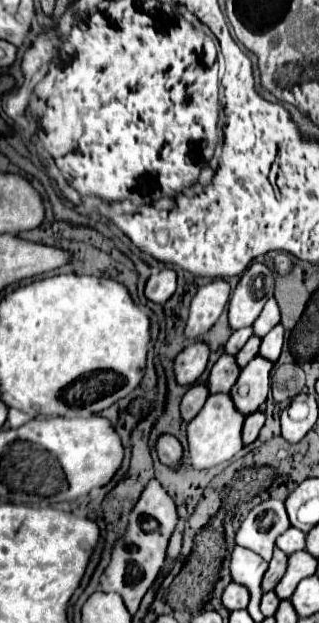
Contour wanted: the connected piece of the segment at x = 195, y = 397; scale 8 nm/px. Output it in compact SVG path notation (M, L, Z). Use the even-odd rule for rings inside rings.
M192 385L192 387L186 391L186 395L182 397L182 403L180 403L182 421L186 421L186 423L192 421L192 419L198 415L198 411L202 409L206 397L208 397L206 385Z

